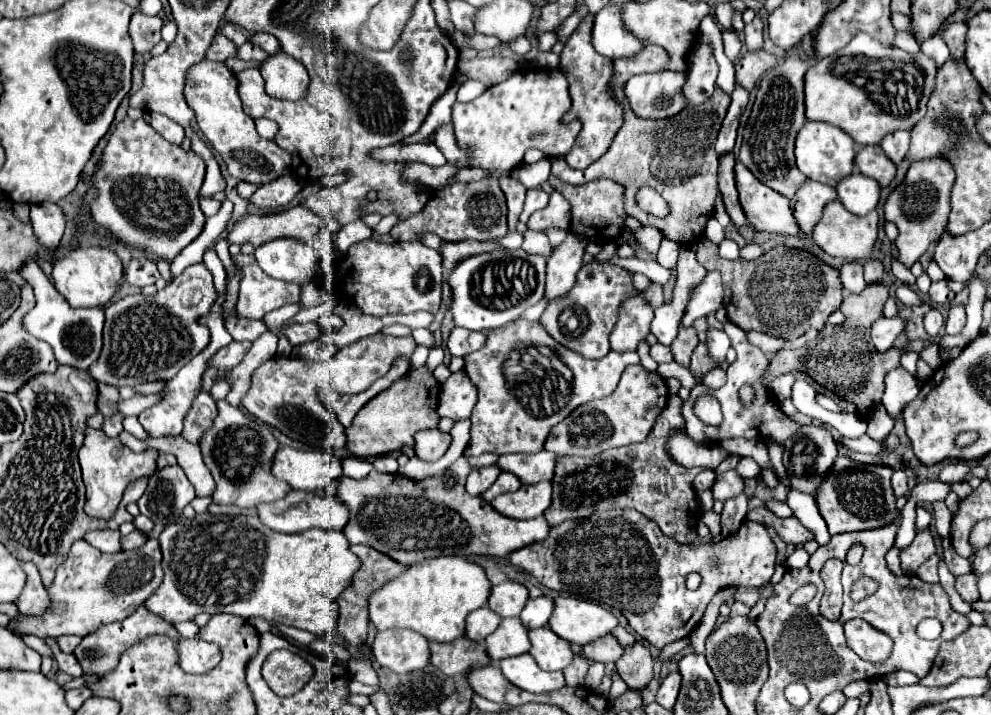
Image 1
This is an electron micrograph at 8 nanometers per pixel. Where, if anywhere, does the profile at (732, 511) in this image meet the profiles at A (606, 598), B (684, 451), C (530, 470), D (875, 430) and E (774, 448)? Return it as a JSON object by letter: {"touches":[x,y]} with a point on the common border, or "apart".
{"A":{"touches":[736,531]},"B":"apart","C":"apart","D":"apart","E":"apart"}

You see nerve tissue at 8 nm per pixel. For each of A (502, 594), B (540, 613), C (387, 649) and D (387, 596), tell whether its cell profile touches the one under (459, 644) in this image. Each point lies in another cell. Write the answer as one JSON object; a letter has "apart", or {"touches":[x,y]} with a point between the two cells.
{"A":"apart","B":"apart","C":{"touches":[429,651]},"D":{"touches":[446,641]}}

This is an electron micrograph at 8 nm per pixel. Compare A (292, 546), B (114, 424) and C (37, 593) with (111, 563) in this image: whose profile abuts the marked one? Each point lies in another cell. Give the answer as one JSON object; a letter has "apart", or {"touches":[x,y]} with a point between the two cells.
{"A":{"touches":[161,569]},"B":"apart","C":{"touches":[43,610]}}

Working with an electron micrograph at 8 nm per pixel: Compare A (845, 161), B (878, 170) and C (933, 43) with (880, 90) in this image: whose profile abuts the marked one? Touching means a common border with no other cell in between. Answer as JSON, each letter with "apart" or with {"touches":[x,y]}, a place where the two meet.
{"A":{"touches":[836,126]},"B":{"touches":[868,145]},"C":{"touches":[931,60]}}

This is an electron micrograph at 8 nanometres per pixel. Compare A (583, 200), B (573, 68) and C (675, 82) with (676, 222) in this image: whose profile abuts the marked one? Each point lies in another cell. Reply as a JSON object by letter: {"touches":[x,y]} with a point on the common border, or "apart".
{"A":{"touches":[588,181]},"B":{"touches":[616,131]},"C":{"touches":[631,106]}}

